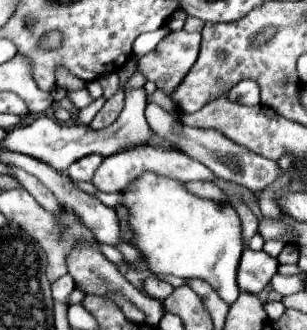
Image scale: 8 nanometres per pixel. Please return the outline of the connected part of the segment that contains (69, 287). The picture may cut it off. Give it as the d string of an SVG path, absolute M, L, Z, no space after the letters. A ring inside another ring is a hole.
M66 274L66 276L58 278L58 280L52 284L52 298L54 298L56 302L62 302L62 304L68 306L68 296L72 294L74 288L76 288L76 286L74 286L74 280Z

